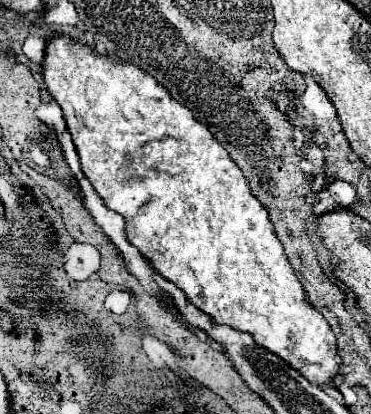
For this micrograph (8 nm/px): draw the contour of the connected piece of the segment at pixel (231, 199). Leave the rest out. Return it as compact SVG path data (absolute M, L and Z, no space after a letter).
M54 35L48 45L46 45L46 55L44 55L44 63L42 63L42 75L46 81L46 89L48 93L58 101L58 105L62 107L66 125L72 133L80 163L82 163L82 171L84 175L90 179L90 183L94 185L94 189L98 191L98 195L104 199L106 207L120 213L126 219L126 235L128 241L140 249L140 253L160 253L164 259L150 259L154 269L164 275L168 281L172 281L176 287L180 287L186 293L188 303L196 305L200 311L204 311L206 315L210 315L216 323L224 323L230 325L232 329L238 331L248 331L254 335L254 339L258 341L258 345L266 347L268 351L276 353L278 357L282 357L286 363L290 363L294 369L298 369L306 379L314 381L314 385L324 387L324 385L332 385L334 377L340 375L340 357L338 349L336 349L336 337L328 325L328 321L310 307L310 303L304 299L304 291L300 281L294 275L294 269L282 249L282 243L278 241L276 233L274 233L274 225L268 217L268 211L262 207L262 203L250 193L248 181L242 175L242 171L238 169L238 165L230 159L228 151L214 139L214 135L206 129L206 125L198 123L192 115L190 109L186 109L184 105L180 105L178 101L174 101L170 97L170 91L166 87L162 87L148 71L142 71L140 67L128 63L128 61L112 61L110 57L100 55L94 47L90 47L88 43L76 41L68 35Z

